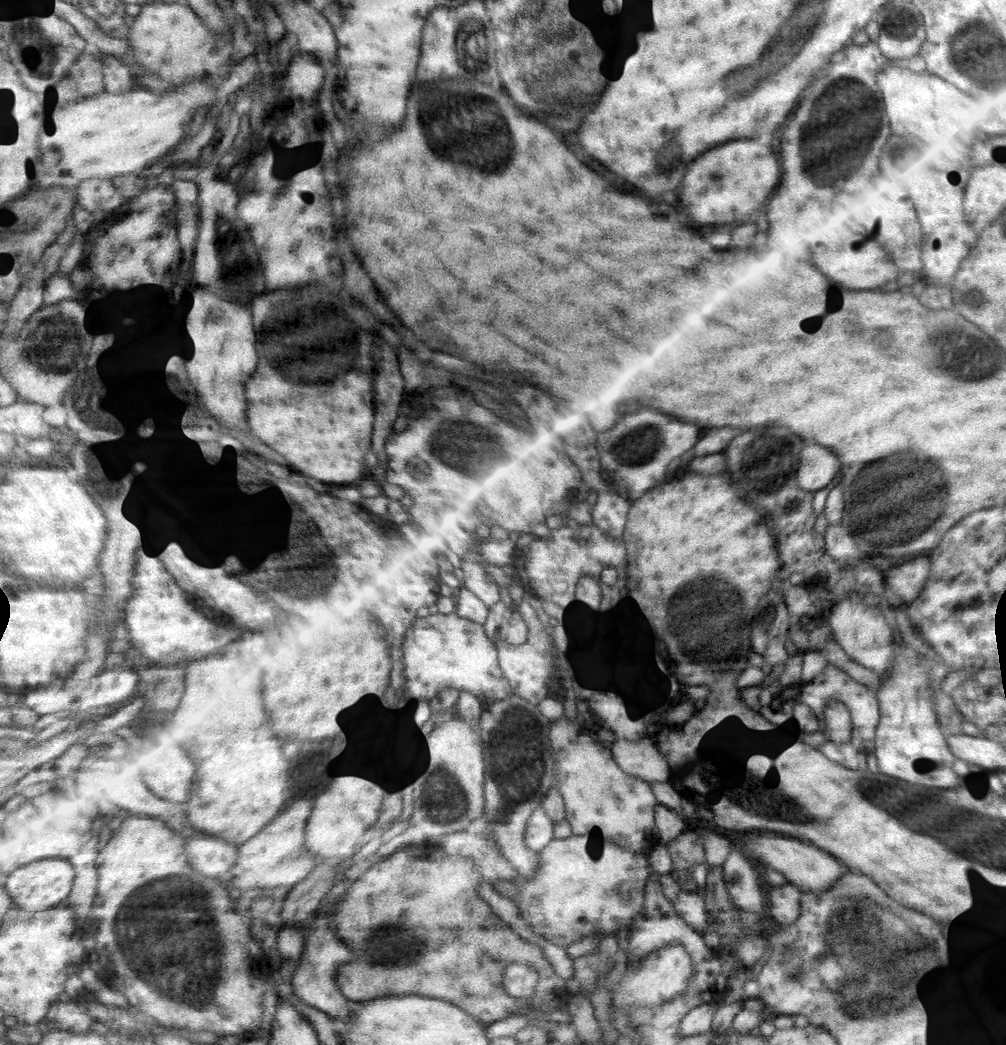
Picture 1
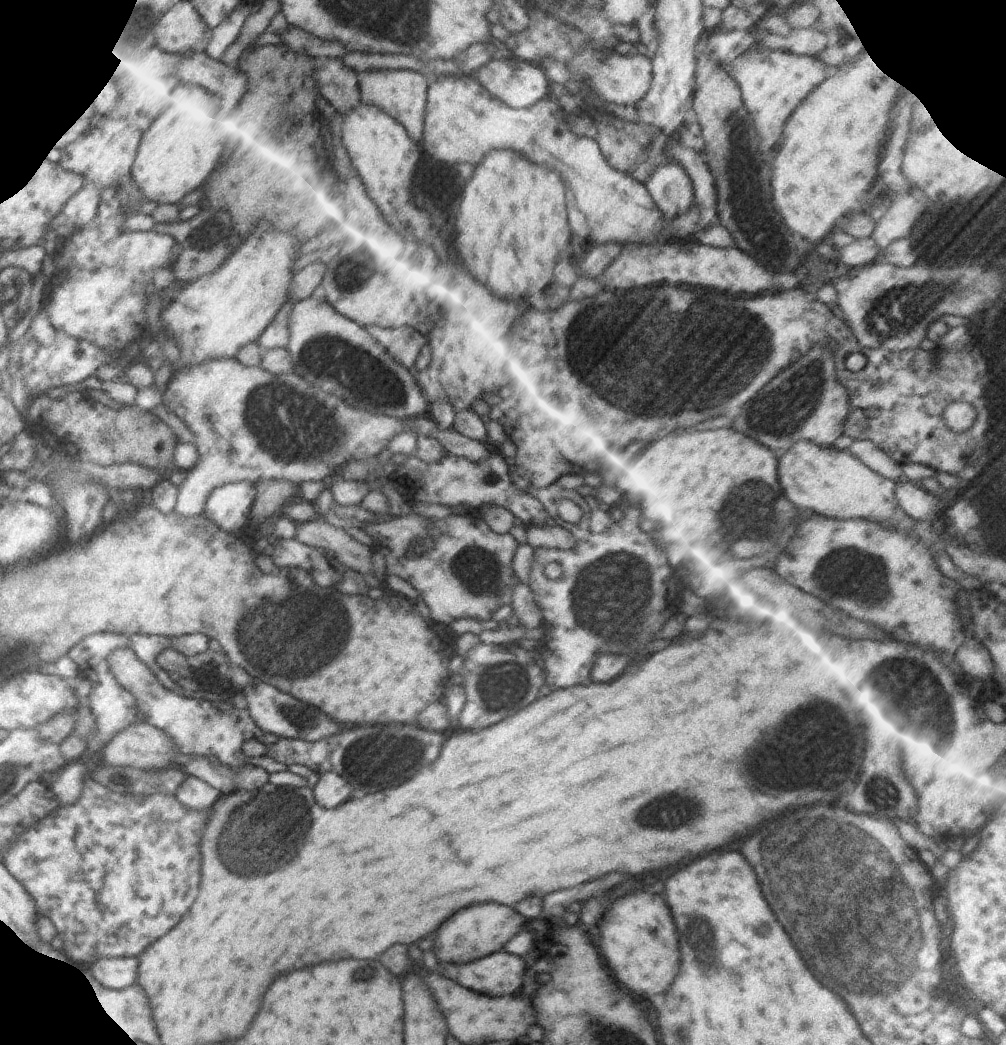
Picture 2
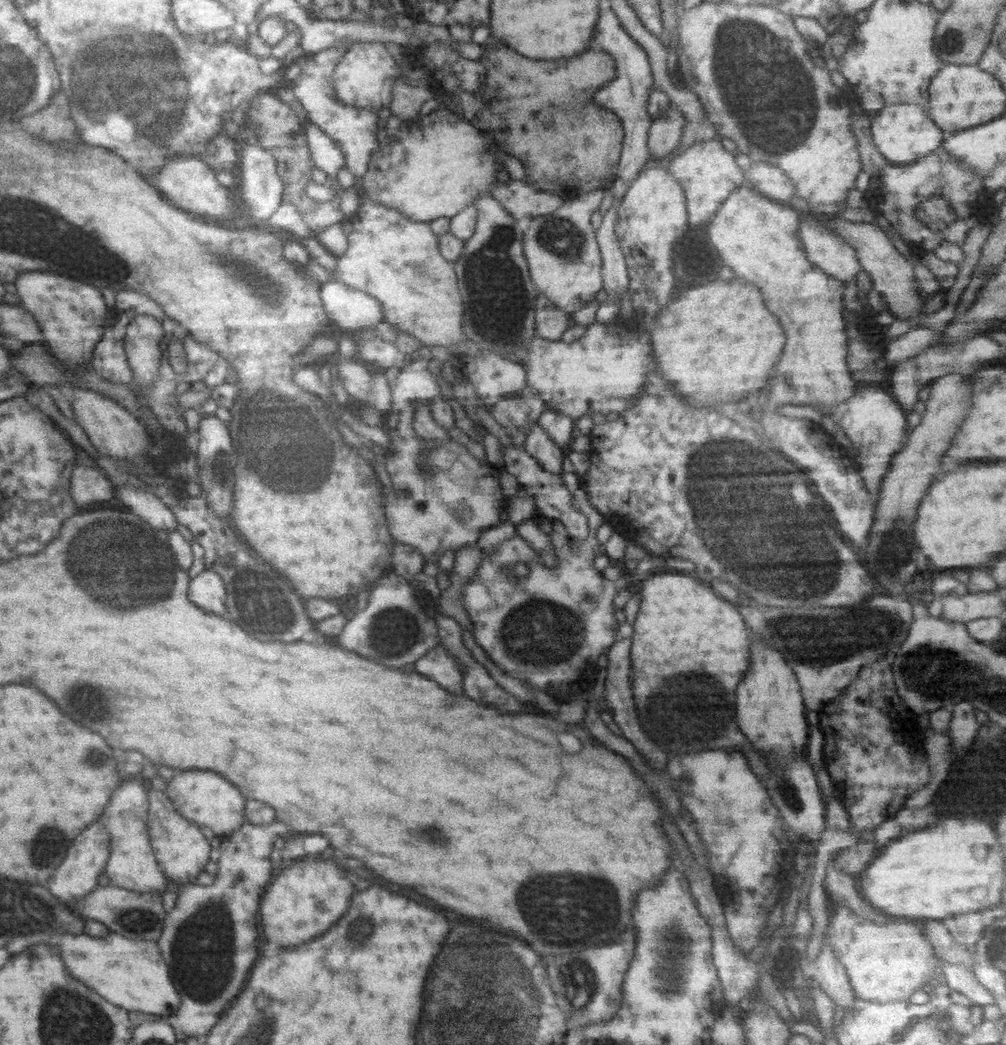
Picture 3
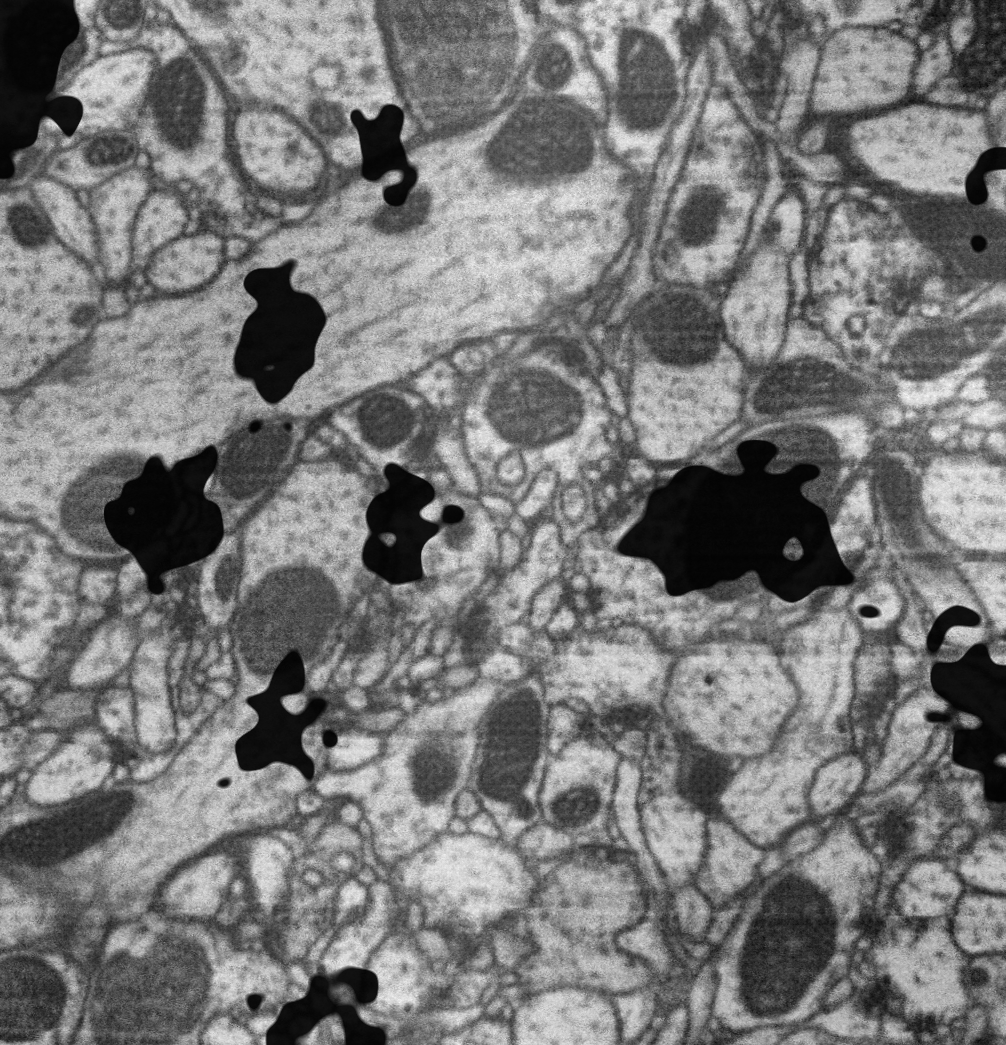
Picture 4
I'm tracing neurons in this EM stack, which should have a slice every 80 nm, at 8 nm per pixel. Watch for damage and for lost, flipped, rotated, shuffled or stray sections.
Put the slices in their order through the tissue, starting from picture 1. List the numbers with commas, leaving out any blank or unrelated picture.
1, 3, 4, 2

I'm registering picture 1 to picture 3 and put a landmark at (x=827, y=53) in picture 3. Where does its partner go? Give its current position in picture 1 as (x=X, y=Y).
(x=95, y=966)

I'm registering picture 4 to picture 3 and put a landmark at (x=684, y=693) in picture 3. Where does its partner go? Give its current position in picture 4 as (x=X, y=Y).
(x=673, y=342)

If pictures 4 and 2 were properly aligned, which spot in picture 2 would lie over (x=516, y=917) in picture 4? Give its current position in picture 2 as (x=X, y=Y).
(x=231, y=250)

